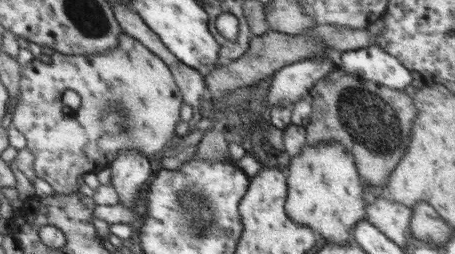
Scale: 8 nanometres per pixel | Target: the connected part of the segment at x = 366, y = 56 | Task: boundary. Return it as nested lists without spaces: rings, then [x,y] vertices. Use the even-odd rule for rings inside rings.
[[[376,45],[337,54],[337,66],[350,75],[360,75],[378,85],[403,90],[410,84],[409,71]]]

